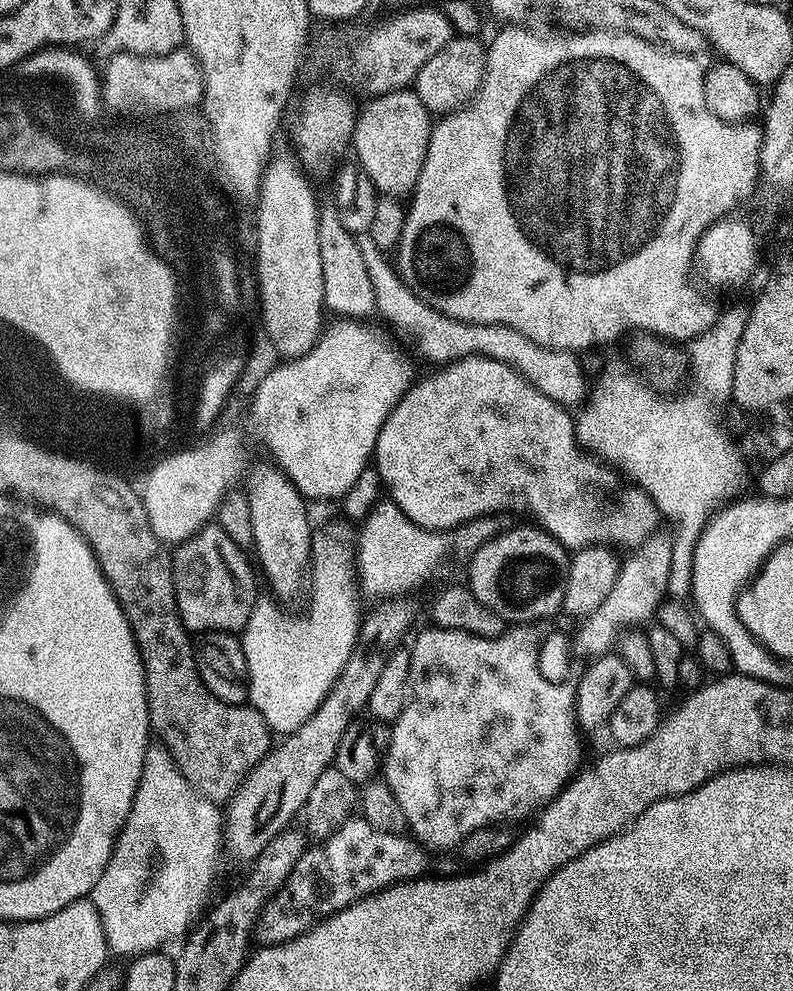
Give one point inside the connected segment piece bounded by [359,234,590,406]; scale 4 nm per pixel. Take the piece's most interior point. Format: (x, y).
(436, 337)

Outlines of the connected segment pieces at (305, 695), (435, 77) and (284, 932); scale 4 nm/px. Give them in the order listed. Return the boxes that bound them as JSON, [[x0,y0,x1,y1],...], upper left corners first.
[[240,524,362,734],[414,36,485,114],[255,818,429,946]]

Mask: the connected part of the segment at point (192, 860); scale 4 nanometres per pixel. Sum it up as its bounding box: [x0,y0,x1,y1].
[90,743,224,958]

